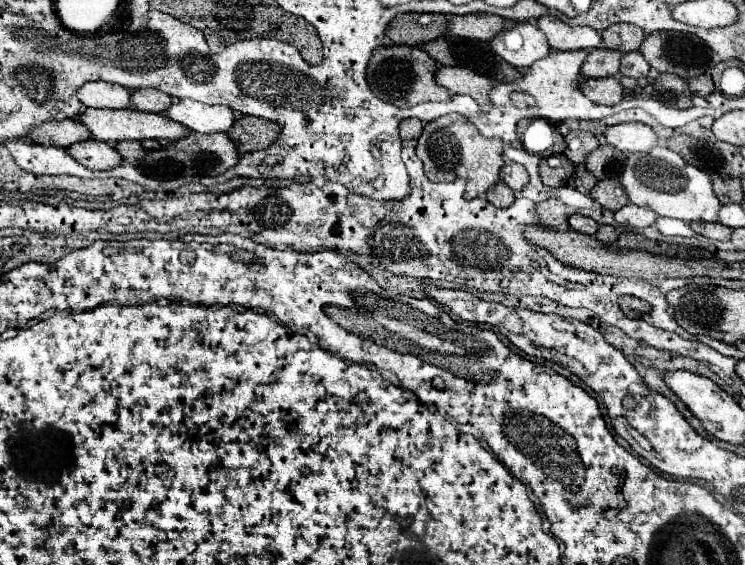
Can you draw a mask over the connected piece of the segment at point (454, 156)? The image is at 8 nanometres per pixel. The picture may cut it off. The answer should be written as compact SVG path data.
M448 114L438 120L428 122L416 144L416 154L424 164L426 176L432 182L464 180L466 182L466 192L464 192L466 200L488 192L500 180L500 168L504 166L502 150L504 150L502 140L484 138L476 130L476 126L460 114Z

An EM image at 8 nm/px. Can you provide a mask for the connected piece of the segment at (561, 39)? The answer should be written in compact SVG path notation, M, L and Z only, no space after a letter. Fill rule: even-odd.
M540 16L538 28L546 34L554 50L594 50L600 48L600 34L588 26L568 26L556 16Z

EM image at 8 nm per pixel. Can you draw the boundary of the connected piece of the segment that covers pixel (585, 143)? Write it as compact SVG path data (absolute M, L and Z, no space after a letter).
M586 130L568 132L566 142L568 142L568 148L564 150L564 156L568 160L572 160L574 164L584 164L586 156L600 146L598 138L592 132L586 132Z

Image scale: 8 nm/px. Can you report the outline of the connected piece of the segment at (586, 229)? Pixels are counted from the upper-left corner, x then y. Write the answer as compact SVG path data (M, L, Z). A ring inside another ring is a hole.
M580 214L570 216L568 222L570 222L572 230L578 230L582 234L596 234L596 230L598 230L598 224L592 218L586 218L586 216L580 216Z

